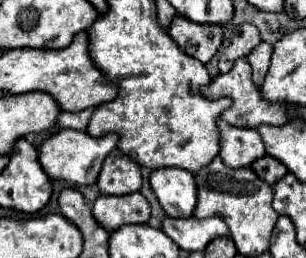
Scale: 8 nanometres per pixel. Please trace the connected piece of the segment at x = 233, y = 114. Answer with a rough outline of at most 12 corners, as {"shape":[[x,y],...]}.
{"shape":[[245,59],[201,89],[233,99],[221,119],[243,129],[287,123],[285,105],[269,103],[251,83]]}

